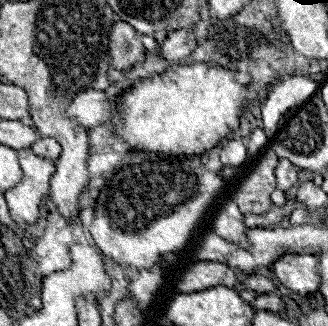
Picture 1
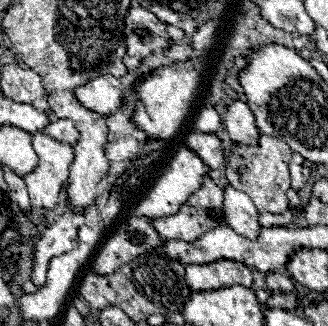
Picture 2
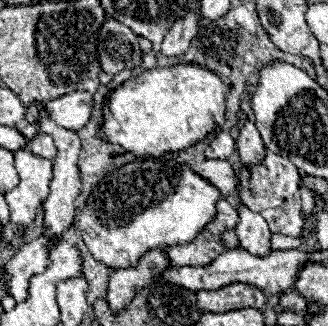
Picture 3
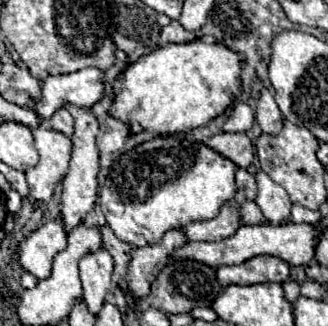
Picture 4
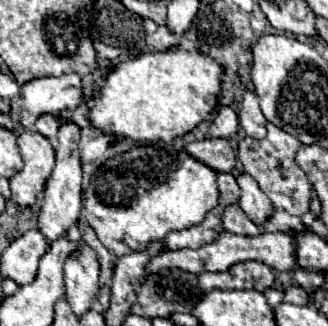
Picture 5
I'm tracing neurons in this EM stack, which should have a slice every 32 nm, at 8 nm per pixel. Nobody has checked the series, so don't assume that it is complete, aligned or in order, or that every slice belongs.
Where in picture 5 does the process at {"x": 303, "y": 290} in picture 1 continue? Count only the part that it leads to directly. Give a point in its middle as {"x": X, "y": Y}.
{"x": 314, "y": 254}

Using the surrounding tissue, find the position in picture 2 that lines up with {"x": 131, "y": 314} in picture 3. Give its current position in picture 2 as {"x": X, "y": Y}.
{"x": 116, "y": 287}

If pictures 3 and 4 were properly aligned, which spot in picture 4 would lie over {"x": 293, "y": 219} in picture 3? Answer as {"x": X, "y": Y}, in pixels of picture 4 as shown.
{"x": 314, "y": 190}

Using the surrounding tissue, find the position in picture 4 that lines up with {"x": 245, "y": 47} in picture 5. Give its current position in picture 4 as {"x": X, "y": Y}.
{"x": 260, "y": 41}

